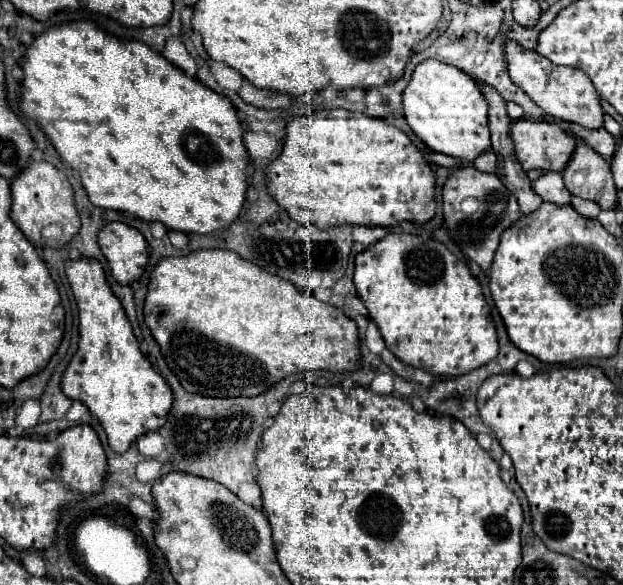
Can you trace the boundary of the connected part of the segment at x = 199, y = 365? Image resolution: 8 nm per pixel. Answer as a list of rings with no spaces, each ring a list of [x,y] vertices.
[[[218,248],[160,258],[150,274],[144,322],[184,390],[202,396],[256,396],[298,370],[344,372],[356,370],[360,360],[358,328],[344,312],[336,310],[334,316],[334,306],[296,290],[288,280],[264,272],[236,252]]]

